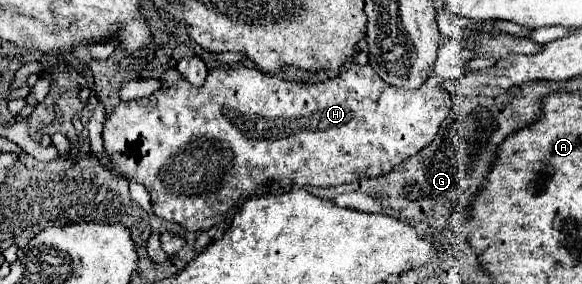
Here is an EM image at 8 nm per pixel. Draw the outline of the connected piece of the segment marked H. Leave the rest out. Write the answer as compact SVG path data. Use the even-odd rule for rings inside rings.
M486 33L476 35L462 52L461 44L463 42L459 42L459 40L445 42L439 48L437 62L435 62L435 68L433 68L431 76L427 78L427 82L423 82L421 88L415 88L415 90L399 90L399 88L387 84L385 80L381 80L373 72L371 66L349 66L337 78L331 78L331 80L325 80L325 82L313 82L313 84L311 82L307 82L307 84L303 84L303 82L289 82L289 80L283 80L279 76L265 74L265 72L261 72L257 68L247 68L247 66L241 66L241 68L211 68L209 74L207 74L205 84L199 86L199 88L189 84L187 80L183 80L179 76L179 72L175 68L171 68L167 74L161 76L161 80L167 82L167 88L163 88L163 90L159 90L159 92L155 92L155 94L151 94L147 98L141 98L141 100L119 102L113 108L111 116L107 116L107 120L105 120L103 134L101 134L103 150L105 150L105 154L111 160L111 172L115 176L123 176L123 178L133 180L137 184L143 184L147 188L147 192L151 194L153 212L159 218L177 222L177 224L181 224L189 232L209 230L211 226L223 222L229 210L239 208L239 204L243 200L247 200L249 194L263 196L263 194L271 194L273 190L281 190L281 188L289 188L289 186L305 186L305 184L319 186L319 188L331 188L331 186L339 186L339 184L349 184L349 182L359 180L359 178L377 178L377 176L387 174L393 166L397 166L405 158L415 156L423 146L433 142L433 138L435 138L435 134L439 130L439 124L443 122L443 118L451 110L451 96L445 90L441 90L441 82L445 82L449 78L463 76L466 73L467 62L477 58L477 56L499 60L499 58L502 59L511 56L511 54L535 54L539 50L539 44L535 44L533 40L529 40L529 38L513 38L513 36L507 36L507 34L501 34L501 36L490 36Z

